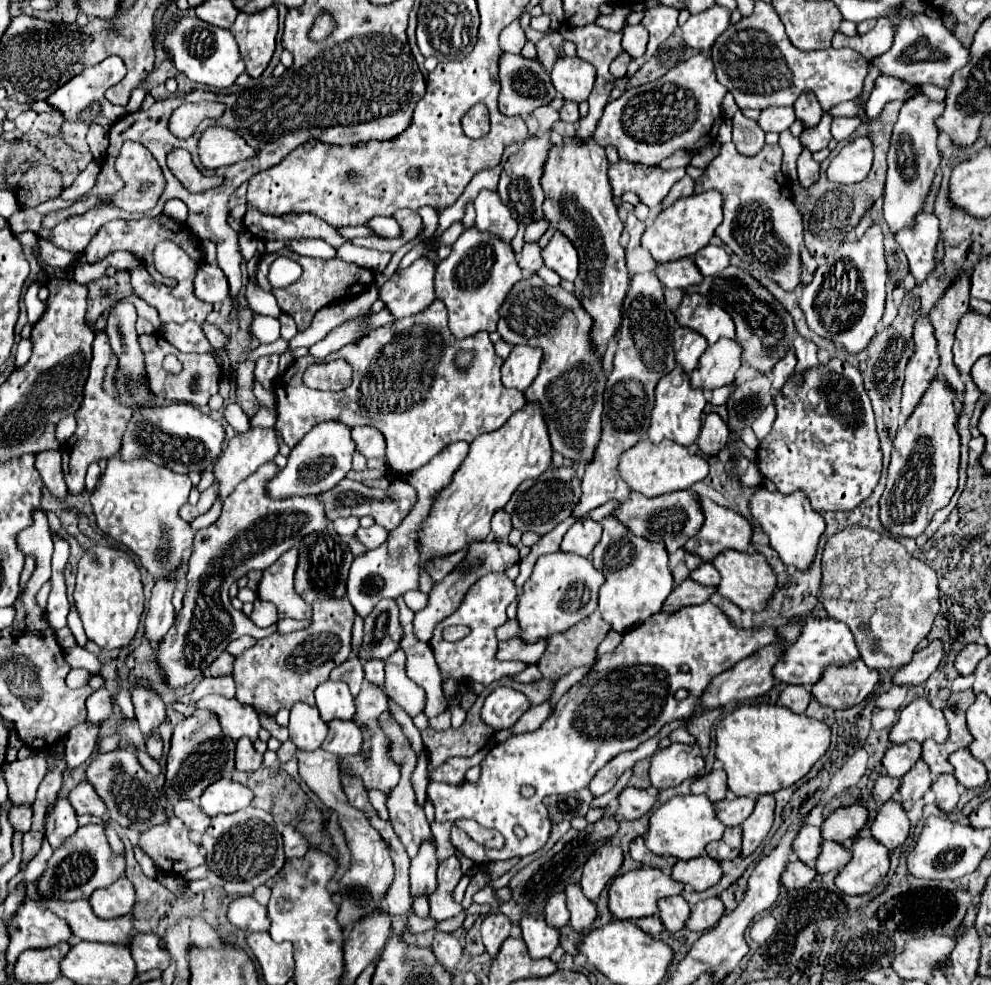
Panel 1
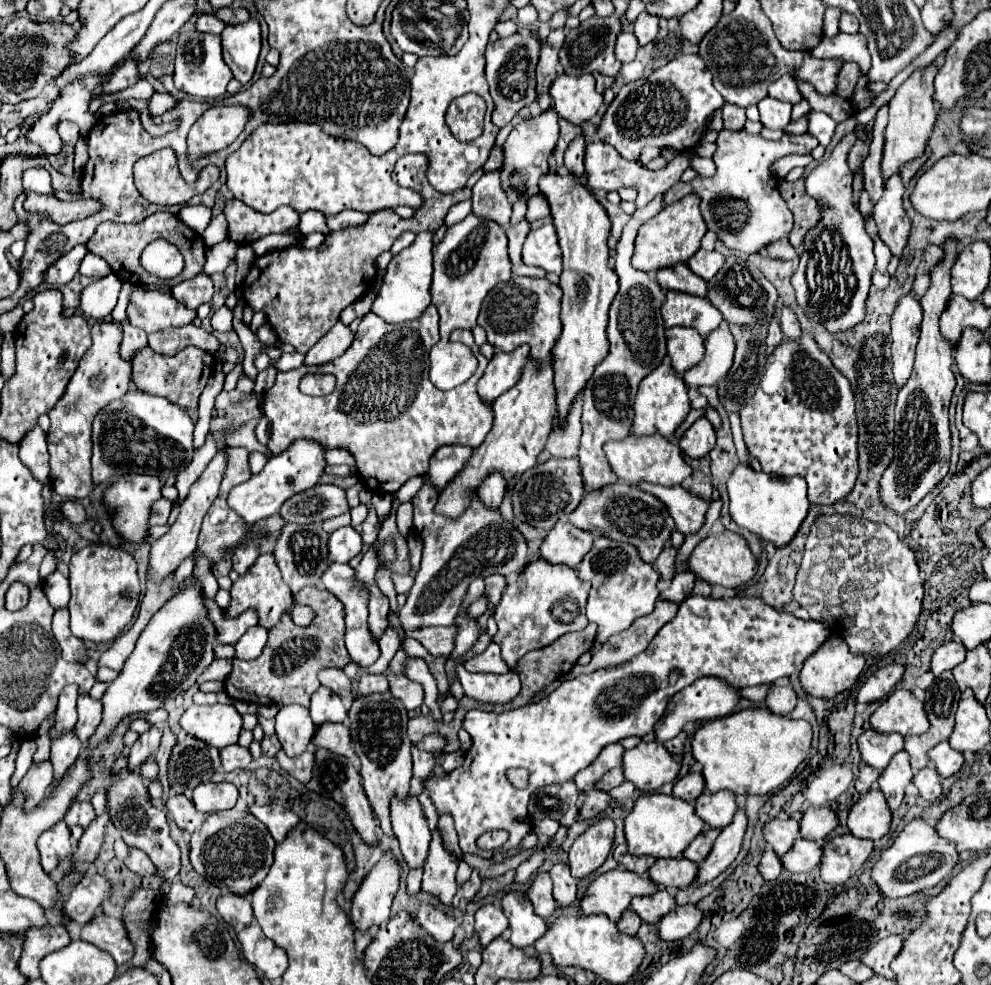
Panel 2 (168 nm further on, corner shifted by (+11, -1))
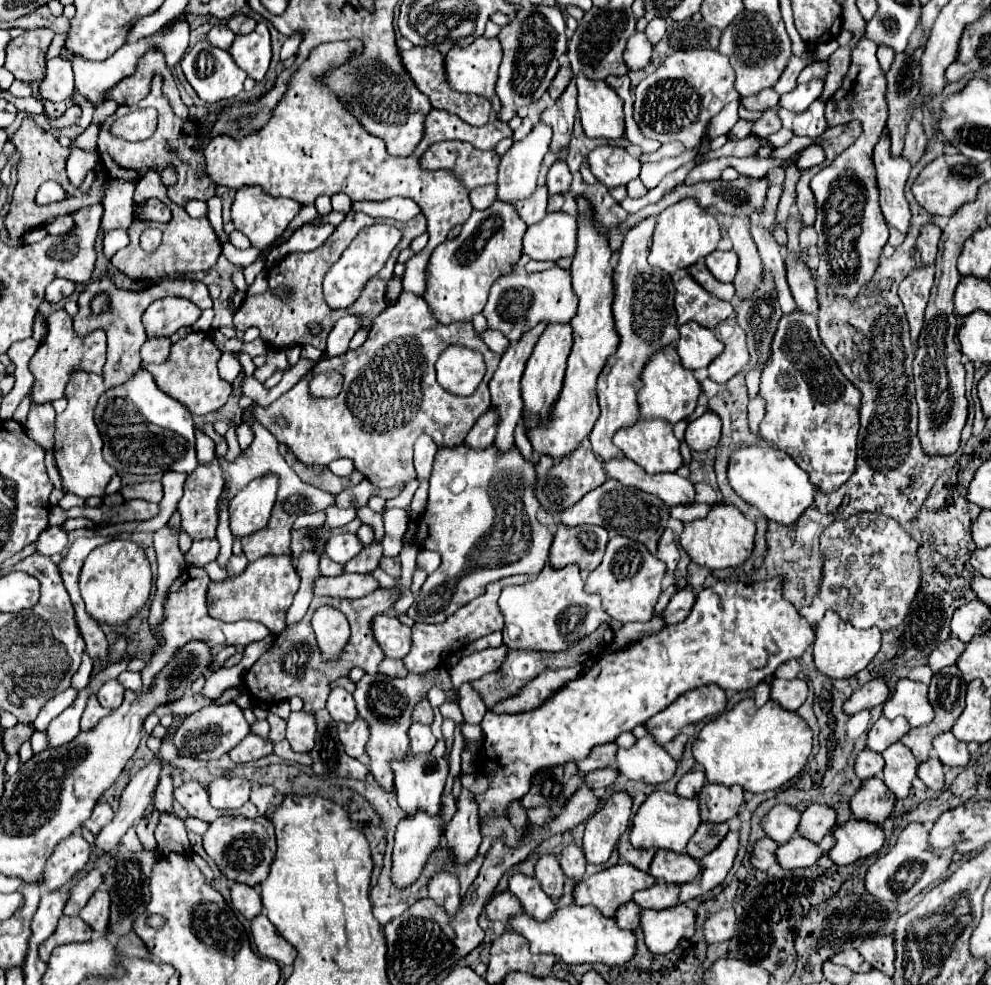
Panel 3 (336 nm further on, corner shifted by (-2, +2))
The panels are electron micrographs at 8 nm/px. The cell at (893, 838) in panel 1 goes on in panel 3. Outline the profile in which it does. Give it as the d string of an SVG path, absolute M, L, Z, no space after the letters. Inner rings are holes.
M879 777L863 781L859 791L851 799L851 811L857 819L883 825L895 807L895 795Z

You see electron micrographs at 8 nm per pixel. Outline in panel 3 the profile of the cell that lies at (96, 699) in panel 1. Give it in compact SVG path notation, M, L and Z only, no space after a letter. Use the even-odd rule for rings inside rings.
M123 671L119 677L117 677L117 681L125 687L125 689L133 689L133 691L139 691L139 689L143 689L143 683L141 683L141 677L139 677L139 673L131 673L131 671Z

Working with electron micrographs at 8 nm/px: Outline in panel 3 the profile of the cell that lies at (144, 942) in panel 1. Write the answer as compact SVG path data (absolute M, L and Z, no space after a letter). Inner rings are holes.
M103 885L93 897L91 901L85 905L81 919L97 933L107 935L109 933L109 907L111 907L111 899L109 899L109 891Z

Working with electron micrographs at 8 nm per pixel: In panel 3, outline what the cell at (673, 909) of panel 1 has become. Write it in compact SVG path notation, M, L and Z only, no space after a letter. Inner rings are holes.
M657 883L651 889L635 893L633 901L643 909L669 909L679 905L679 889L675 883Z

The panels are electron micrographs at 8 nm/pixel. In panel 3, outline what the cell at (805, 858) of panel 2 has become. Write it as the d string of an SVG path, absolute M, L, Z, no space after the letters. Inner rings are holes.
M795 837L787 845L779 845L775 855L783 869L801 869L815 865L821 859L823 849L805 837Z

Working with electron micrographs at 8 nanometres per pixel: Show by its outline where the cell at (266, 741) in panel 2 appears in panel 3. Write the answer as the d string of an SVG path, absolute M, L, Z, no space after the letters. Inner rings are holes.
M269 713L267 721L269 721L269 725L271 725L271 733L269 733L269 739L271 739L273 743L277 743L277 741L285 739L285 721L283 721L281 717L273 715L273 713Z

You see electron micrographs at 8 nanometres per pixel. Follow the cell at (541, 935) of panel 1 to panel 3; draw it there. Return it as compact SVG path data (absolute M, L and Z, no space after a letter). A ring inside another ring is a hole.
M513 875L509 879L509 891L517 895L523 905L523 911L533 917L535 921L547 921L557 911L557 905L543 893L539 881L527 875Z

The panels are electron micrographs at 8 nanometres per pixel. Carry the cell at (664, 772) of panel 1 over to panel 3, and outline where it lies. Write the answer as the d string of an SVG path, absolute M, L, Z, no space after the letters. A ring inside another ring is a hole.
M645 735L631 749L619 749L617 767L633 781L659 785L675 775L677 763L651 735Z

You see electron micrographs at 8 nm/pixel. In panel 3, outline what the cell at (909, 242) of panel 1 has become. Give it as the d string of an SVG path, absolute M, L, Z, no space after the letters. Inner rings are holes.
M879 139L879 143L875 145L875 151L873 151L873 163L877 169L877 185L881 185L881 201L879 203L881 203L883 217L891 227L895 227L903 235L907 235L909 223L911 223L911 209L909 209L909 203L905 199L905 183L907 183L911 165L903 157L893 159L889 155L889 139Z

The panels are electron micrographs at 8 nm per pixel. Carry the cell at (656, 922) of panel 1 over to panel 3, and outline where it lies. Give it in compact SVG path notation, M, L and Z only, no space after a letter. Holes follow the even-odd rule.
M629 901L627 905L619 907L619 913L615 915L617 917L617 925L621 929L627 929L627 931L639 929L639 913L641 913L641 907L635 905L635 901Z

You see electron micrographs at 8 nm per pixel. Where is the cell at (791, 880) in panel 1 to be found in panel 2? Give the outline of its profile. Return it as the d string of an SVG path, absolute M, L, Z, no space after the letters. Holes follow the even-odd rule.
M766 848L764 850L764 854L760 858L760 864L758 864L758 872L764 876L764 880L774 880L782 872L780 858L774 854L772 848Z

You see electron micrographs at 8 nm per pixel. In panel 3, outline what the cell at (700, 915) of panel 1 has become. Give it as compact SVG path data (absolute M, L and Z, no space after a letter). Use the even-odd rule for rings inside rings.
M675 905L663 911L641 911L641 927L645 933L645 943L653 953L673 951L681 937L689 939L695 935L697 915L687 905Z

